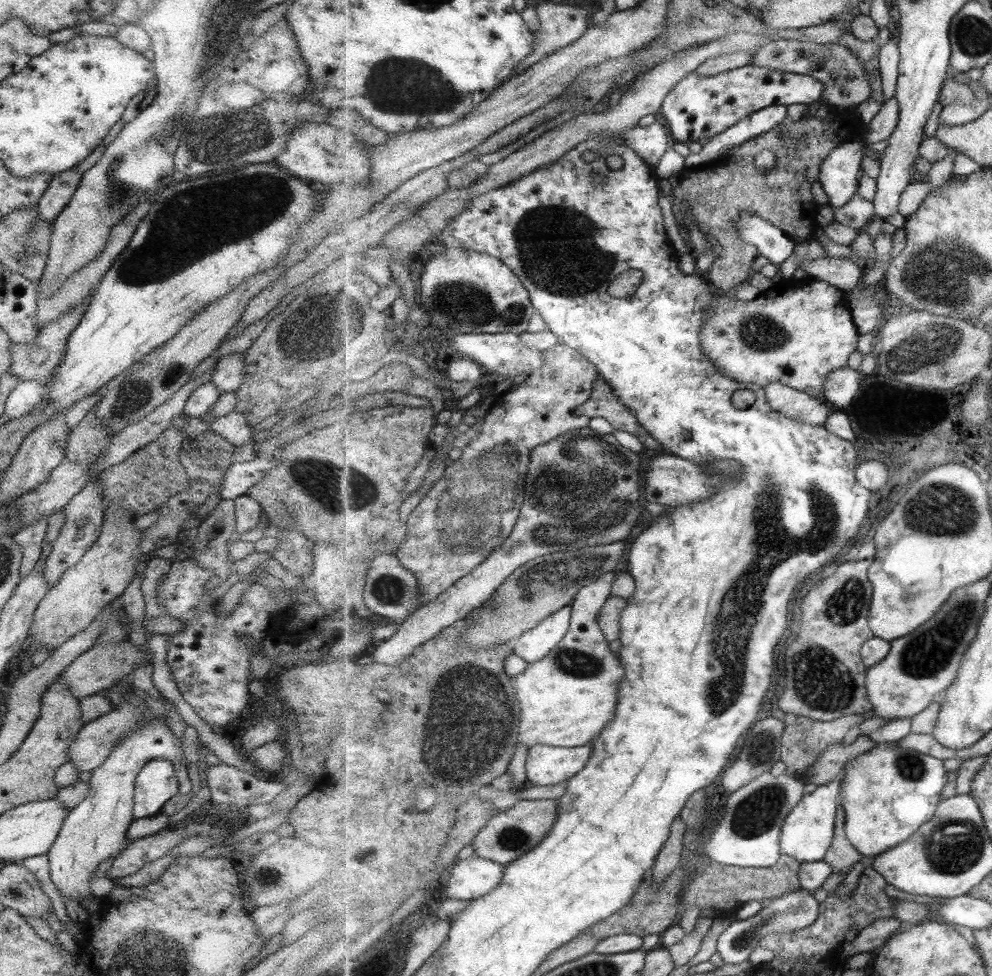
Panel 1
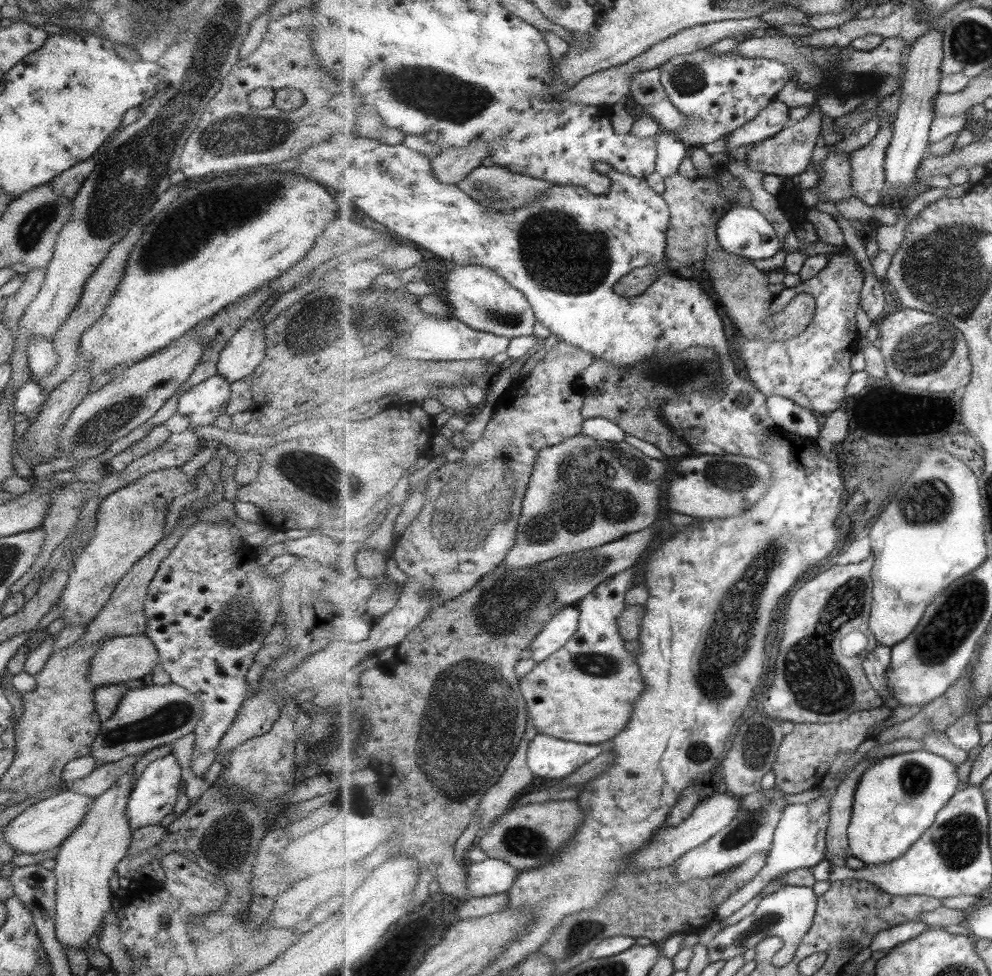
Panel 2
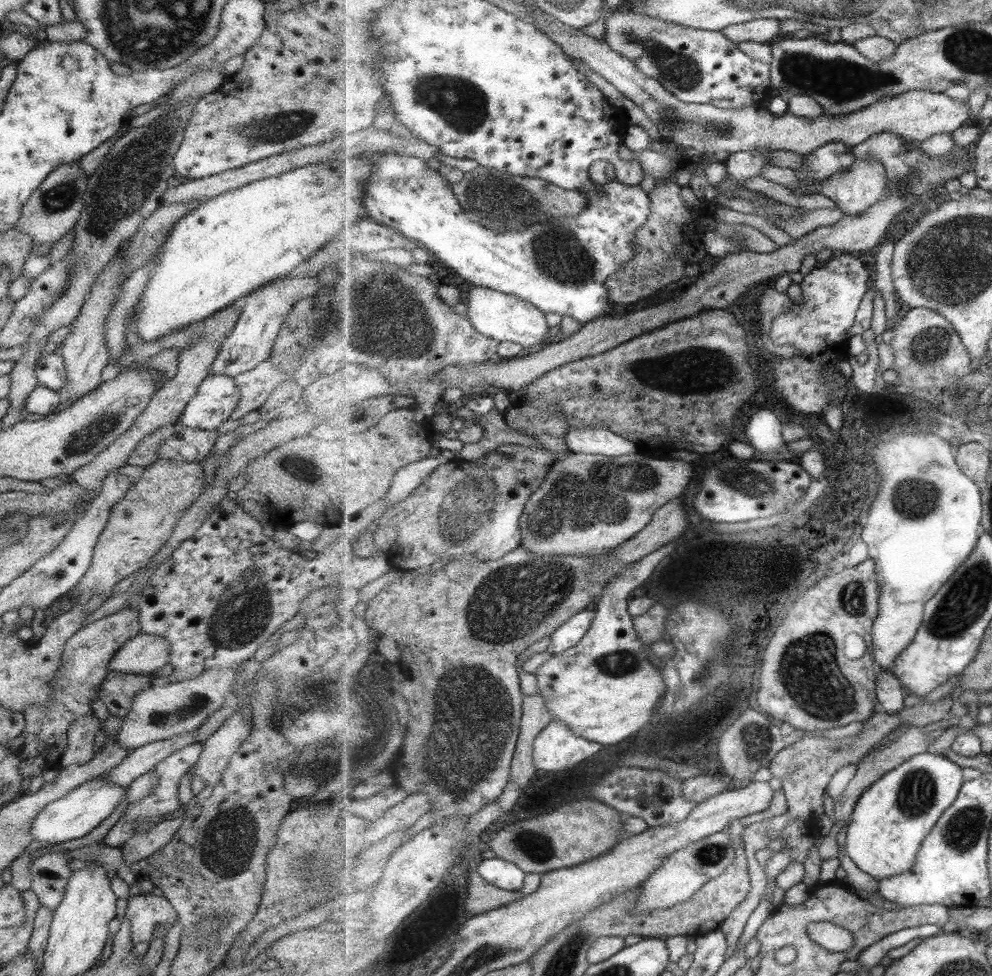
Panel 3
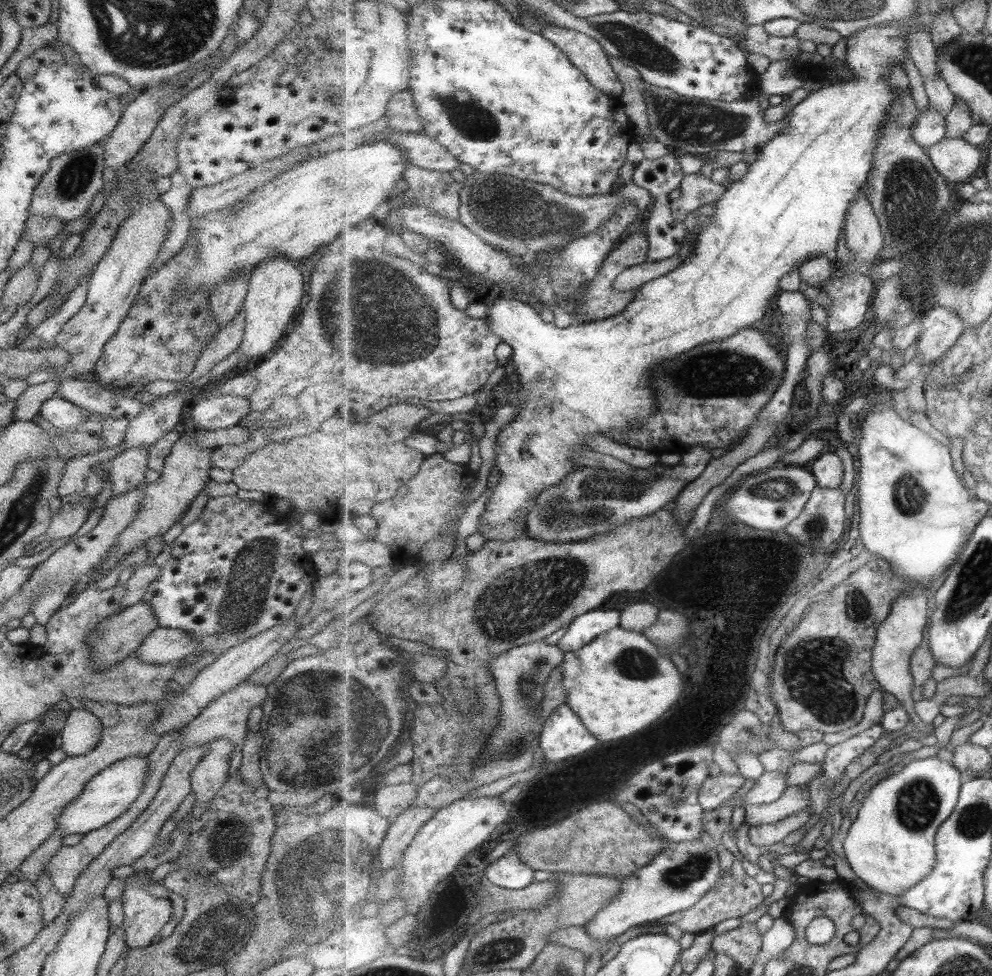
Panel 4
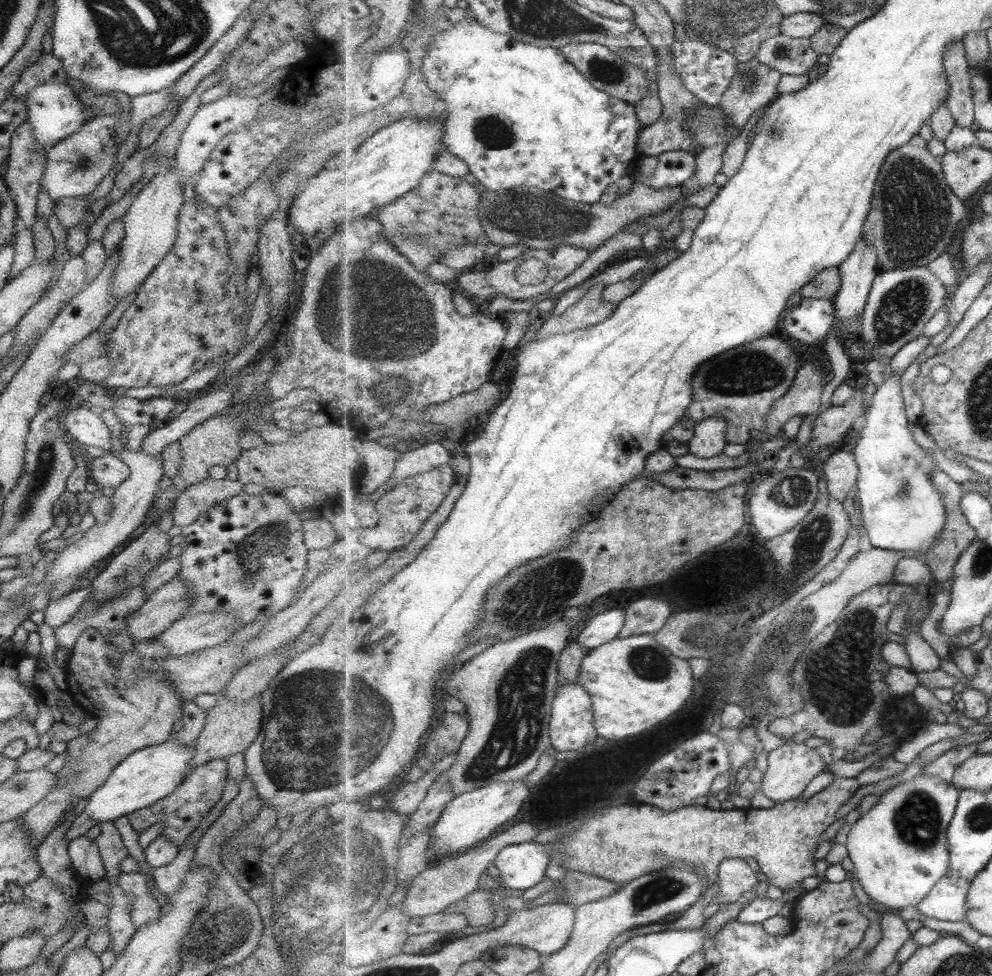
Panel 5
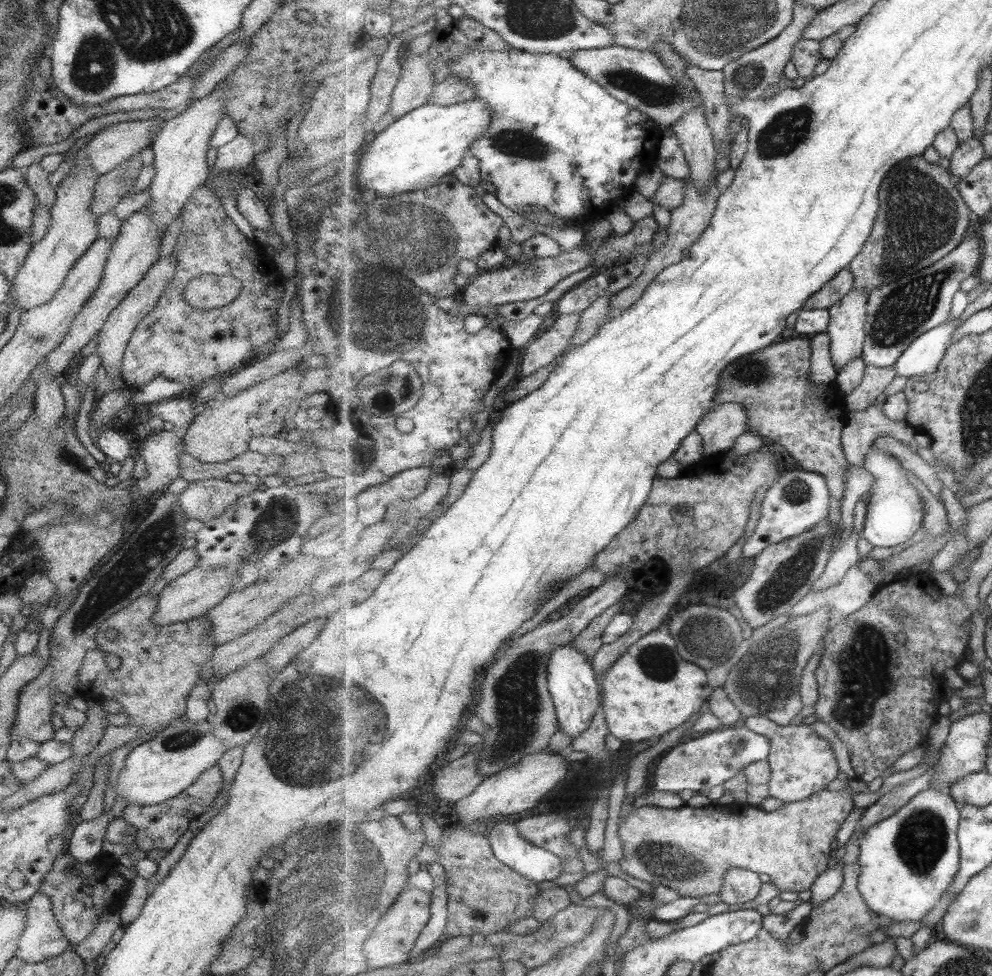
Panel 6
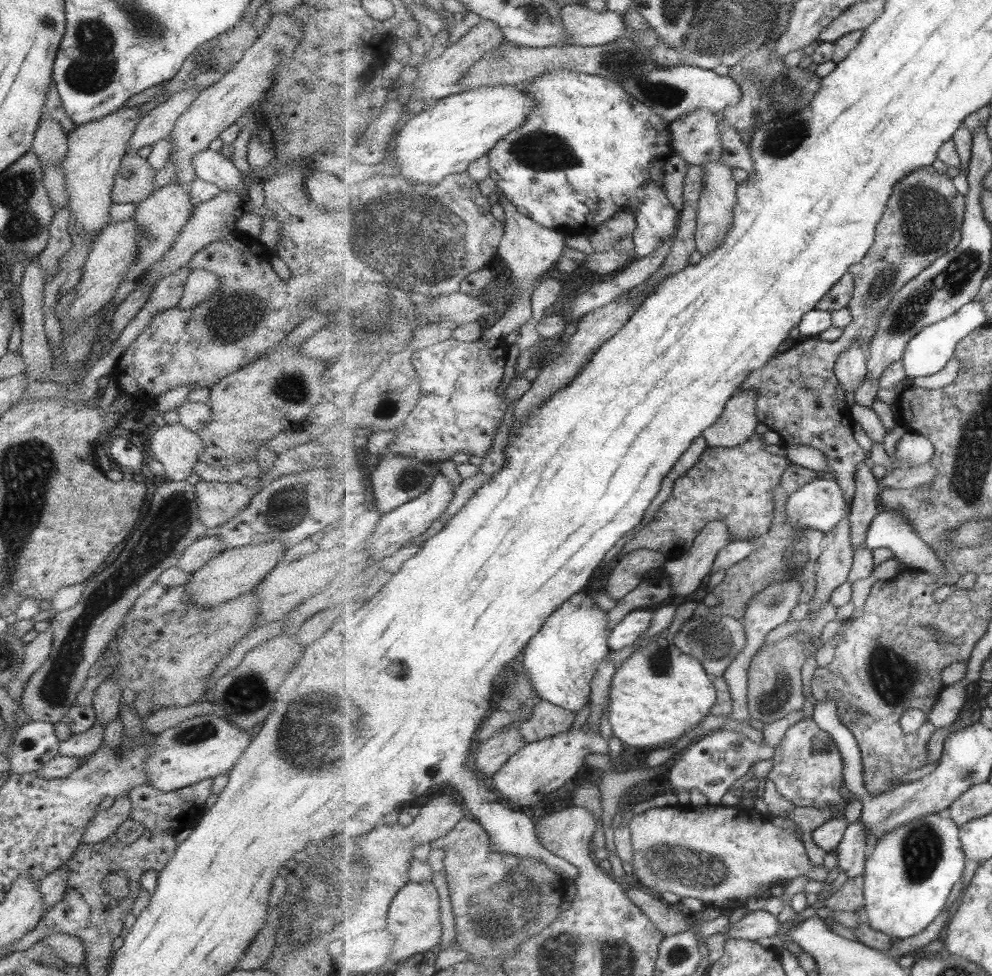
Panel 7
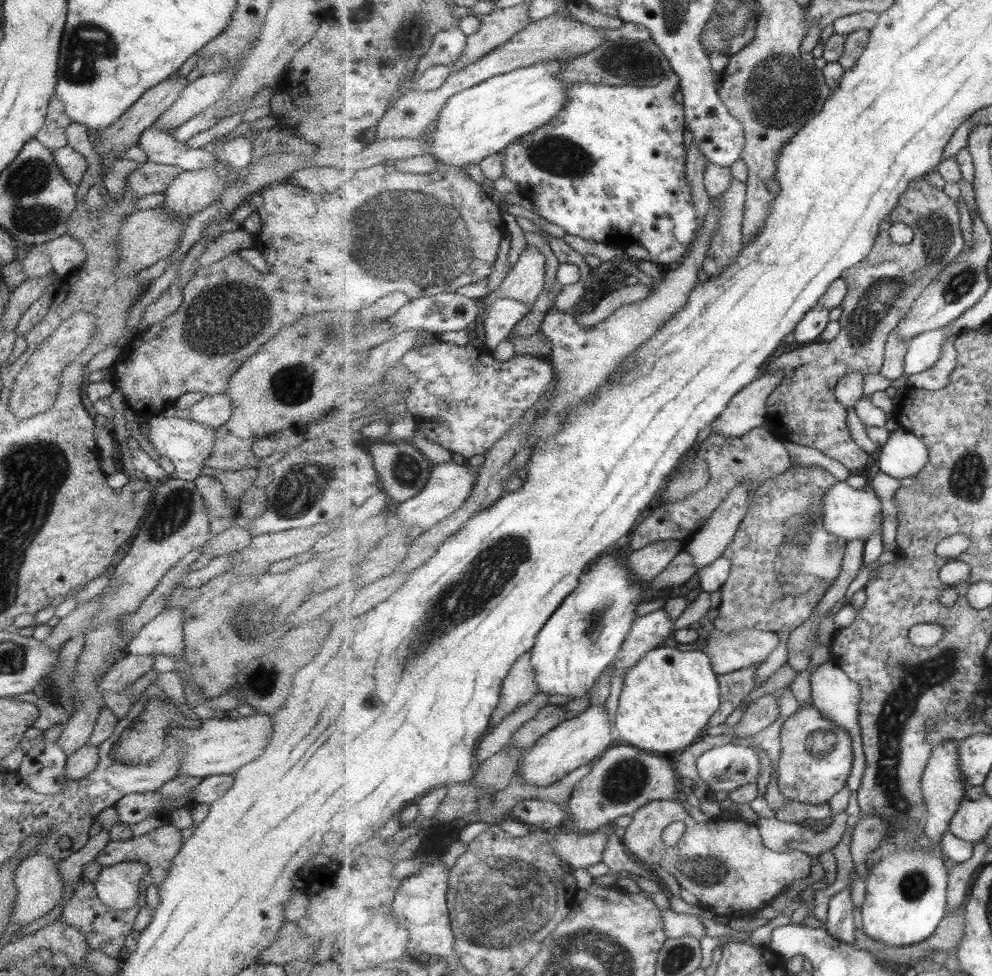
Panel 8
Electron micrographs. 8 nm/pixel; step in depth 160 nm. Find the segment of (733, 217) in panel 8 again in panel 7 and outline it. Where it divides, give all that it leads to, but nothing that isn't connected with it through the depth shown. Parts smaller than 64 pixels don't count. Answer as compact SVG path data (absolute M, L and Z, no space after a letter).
M709 161L709 163L701 165L701 168L705 170L705 181L703 181L703 195L701 195L698 203L699 217L695 238L698 252L702 256L707 256L715 252L722 244L725 244L725 237L733 229L739 182L733 176L733 169L723 162Z

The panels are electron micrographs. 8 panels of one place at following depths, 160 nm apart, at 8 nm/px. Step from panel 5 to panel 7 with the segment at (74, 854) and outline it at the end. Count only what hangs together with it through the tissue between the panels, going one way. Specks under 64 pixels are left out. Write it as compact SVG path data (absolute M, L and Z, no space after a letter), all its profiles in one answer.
M115 797L109 808L96 812L81 837L81 843L94 844L105 841L107 836L115 833L119 824L130 816L131 807L129 797Z

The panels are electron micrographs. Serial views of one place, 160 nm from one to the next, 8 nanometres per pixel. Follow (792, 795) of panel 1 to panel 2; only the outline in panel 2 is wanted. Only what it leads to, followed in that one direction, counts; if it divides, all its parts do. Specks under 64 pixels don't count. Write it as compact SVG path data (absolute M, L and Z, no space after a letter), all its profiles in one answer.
M773 788L739 796L740 807L735 820L711 840L684 854L677 862L676 877L681 882L697 878L705 879L739 866L760 850L767 851L768 854L774 841L774 832L784 815L784 808L789 806L779 792L781 790Z

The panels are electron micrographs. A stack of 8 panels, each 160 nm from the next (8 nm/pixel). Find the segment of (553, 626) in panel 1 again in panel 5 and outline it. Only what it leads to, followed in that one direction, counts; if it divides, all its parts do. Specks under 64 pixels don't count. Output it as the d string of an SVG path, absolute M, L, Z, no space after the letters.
M609 609L591 617L573 640L591 650L600 648L620 637L626 625L626 609Z

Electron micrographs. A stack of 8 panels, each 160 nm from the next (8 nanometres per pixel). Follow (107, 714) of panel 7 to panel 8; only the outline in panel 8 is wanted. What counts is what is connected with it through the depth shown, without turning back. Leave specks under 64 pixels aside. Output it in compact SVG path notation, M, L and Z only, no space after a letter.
M122 656L111 669L103 675L98 686L99 692L117 692L125 684L132 684L137 678L152 670L154 656Z

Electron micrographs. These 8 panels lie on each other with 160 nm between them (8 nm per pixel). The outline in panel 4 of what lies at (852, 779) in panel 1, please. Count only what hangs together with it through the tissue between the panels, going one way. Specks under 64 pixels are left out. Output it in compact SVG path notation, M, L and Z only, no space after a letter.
M936 755L910 761L901 772L877 783L864 798L857 819L851 824L845 838L845 855L852 870L870 888L898 898L923 882L937 866L937 833L956 810L964 782L965 777L952 761L941 761Z

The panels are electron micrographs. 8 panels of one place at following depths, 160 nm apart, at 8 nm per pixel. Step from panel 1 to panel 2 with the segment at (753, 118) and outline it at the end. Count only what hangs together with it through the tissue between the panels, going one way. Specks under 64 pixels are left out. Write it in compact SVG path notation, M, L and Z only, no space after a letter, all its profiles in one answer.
M775 99L769 106L763 108L753 120L726 138L727 143L724 152L728 153L733 148L746 144L754 146L756 143L775 136L788 126L791 109L787 104Z

